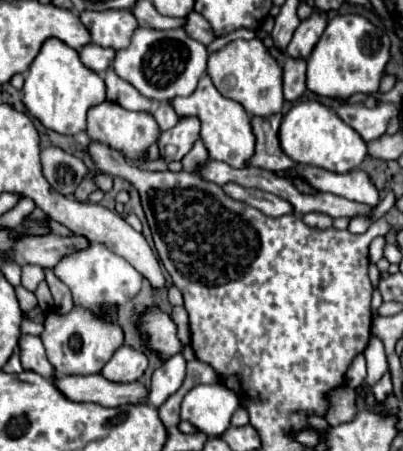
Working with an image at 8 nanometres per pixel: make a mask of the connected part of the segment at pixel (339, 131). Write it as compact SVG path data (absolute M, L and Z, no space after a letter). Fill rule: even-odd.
M299 101L281 121L281 149L299 165L315 165L335 173L349 173L359 167L367 155L367 145L361 135L343 123L337 113L317 101Z

